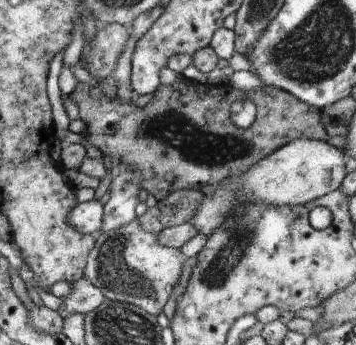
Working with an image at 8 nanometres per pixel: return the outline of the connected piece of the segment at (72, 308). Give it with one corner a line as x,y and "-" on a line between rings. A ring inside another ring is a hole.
87,277
72,284
71,293
63,299
63,317
87,315
108,302
106,295

